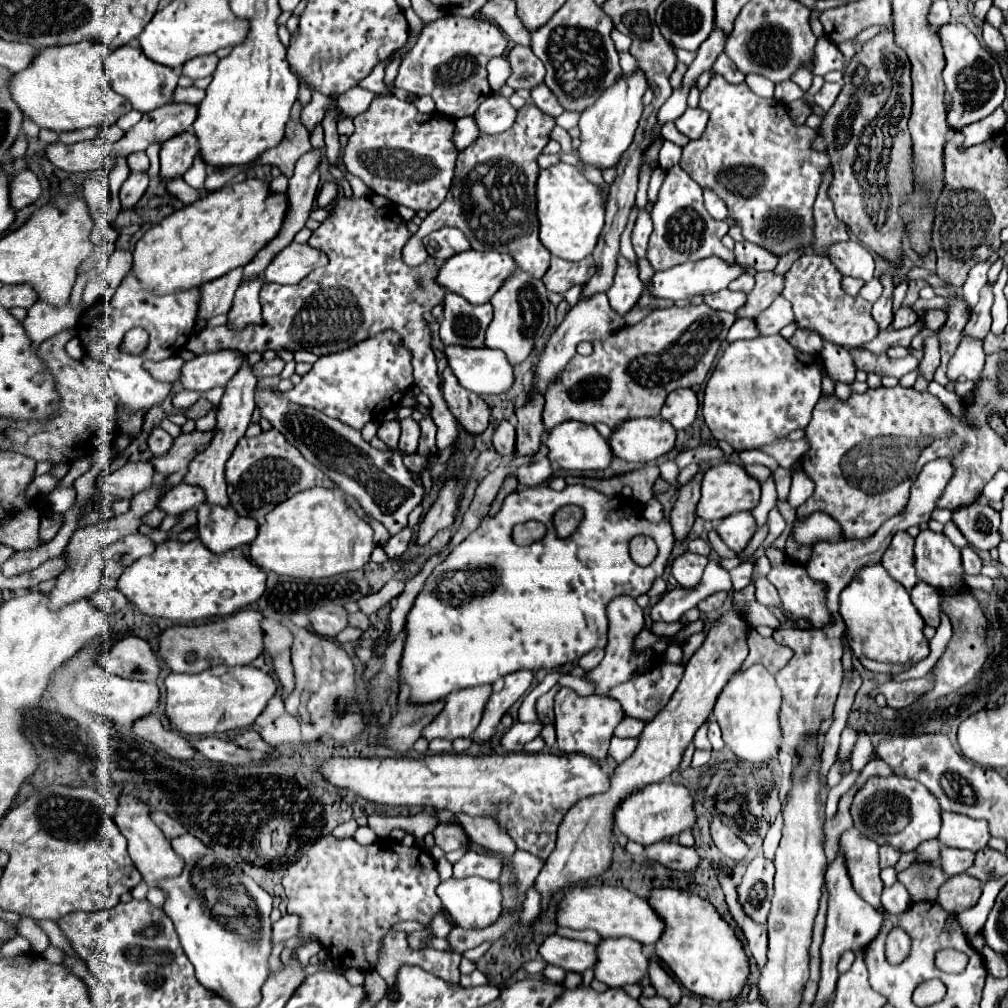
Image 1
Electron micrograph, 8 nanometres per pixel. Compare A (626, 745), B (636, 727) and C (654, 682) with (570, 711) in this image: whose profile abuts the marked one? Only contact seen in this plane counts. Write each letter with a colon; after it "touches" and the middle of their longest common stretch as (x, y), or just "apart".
A: touches (608, 746)
B: touches (617, 725)
C: touches (619, 703)

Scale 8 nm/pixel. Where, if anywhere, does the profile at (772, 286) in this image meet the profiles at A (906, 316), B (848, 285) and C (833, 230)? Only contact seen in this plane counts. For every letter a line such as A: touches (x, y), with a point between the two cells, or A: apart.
A: apart
B: apart
C: apart

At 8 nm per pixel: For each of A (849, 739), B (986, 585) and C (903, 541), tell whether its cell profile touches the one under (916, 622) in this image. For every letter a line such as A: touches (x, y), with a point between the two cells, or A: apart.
A: apart
B: apart
C: touches (893, 577)

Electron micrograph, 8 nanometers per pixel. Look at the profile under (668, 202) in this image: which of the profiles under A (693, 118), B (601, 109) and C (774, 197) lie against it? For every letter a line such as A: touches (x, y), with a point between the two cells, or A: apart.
A: apart
B: apart
C: touches (690, 176)

